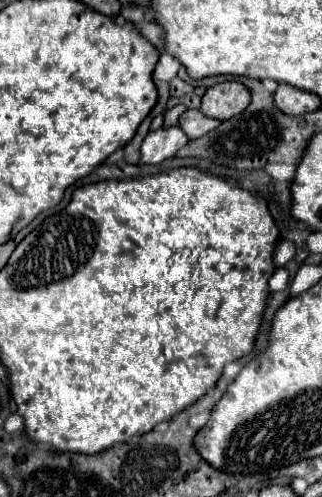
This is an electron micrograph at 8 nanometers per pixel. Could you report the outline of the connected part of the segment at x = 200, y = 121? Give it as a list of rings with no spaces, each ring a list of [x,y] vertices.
[[[189,109],[189,111],[185,111],[185,113],[181,115],[179,125],[181,125],[181,129],[187,133],[187,137],[199,139],[199,137],[207,135],[209,131],[213,131],[215,127],[219,127],[219,121],[203,115],[199,109]]]

